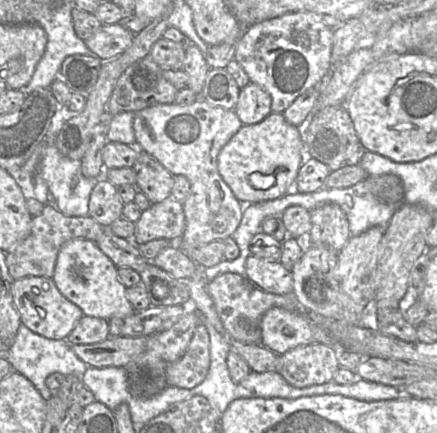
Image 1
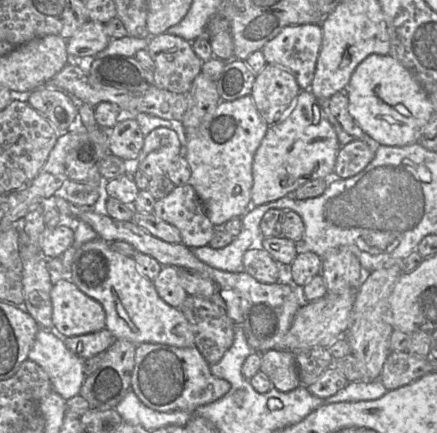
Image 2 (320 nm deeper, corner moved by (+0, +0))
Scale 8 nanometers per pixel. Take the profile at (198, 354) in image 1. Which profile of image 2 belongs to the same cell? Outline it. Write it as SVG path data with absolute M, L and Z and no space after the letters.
M187 296L180 311L194 334L195 347L209 365L219 362L234 341L234 323L209 299Z

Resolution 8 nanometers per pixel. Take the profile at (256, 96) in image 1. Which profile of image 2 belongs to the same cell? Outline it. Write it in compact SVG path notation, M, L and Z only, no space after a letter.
M267 63L256 75L250 95L260 116L272 125L290 111L300 91L289 69Z

